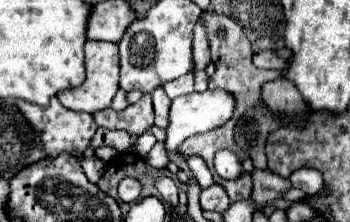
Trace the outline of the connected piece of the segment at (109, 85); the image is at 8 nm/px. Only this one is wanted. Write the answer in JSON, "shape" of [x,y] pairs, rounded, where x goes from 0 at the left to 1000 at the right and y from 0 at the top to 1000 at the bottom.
{"shape":[[[249,185],[243,203],[249,248],[249,356],[237,383],[169,419],[169,455],[203,500],[243,500],[277,509],[317,482],[317,455],[340,401],[340,221],[334,203],[300,185]]]}

